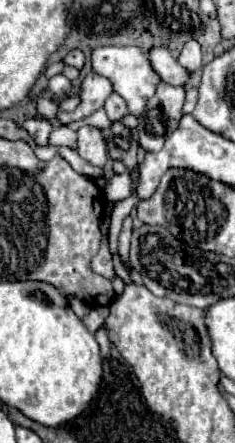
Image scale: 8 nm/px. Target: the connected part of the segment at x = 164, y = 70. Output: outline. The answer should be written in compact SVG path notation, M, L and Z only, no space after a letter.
M151 49L147 53L149 61L151 61L151 67L161 75L161 79L169 85L179 85L179 87L185 87L191 73L181 67L177 63L177 59L167 51L167 49Z

